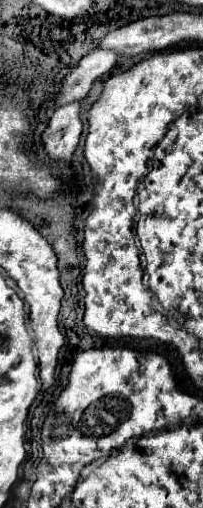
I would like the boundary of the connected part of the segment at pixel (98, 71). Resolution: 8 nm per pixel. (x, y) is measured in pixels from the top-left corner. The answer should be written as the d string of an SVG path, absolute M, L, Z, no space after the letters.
M94 48L90 54L86 54L78 66L66 76L62 92L56 98L56 104L62 106L66 102L74 102L78 98L84 98L88 90L92 88L94 80L98 80L102 74L108 74L116 62L118 62L118 52L114 50L104 50L104 48Z

